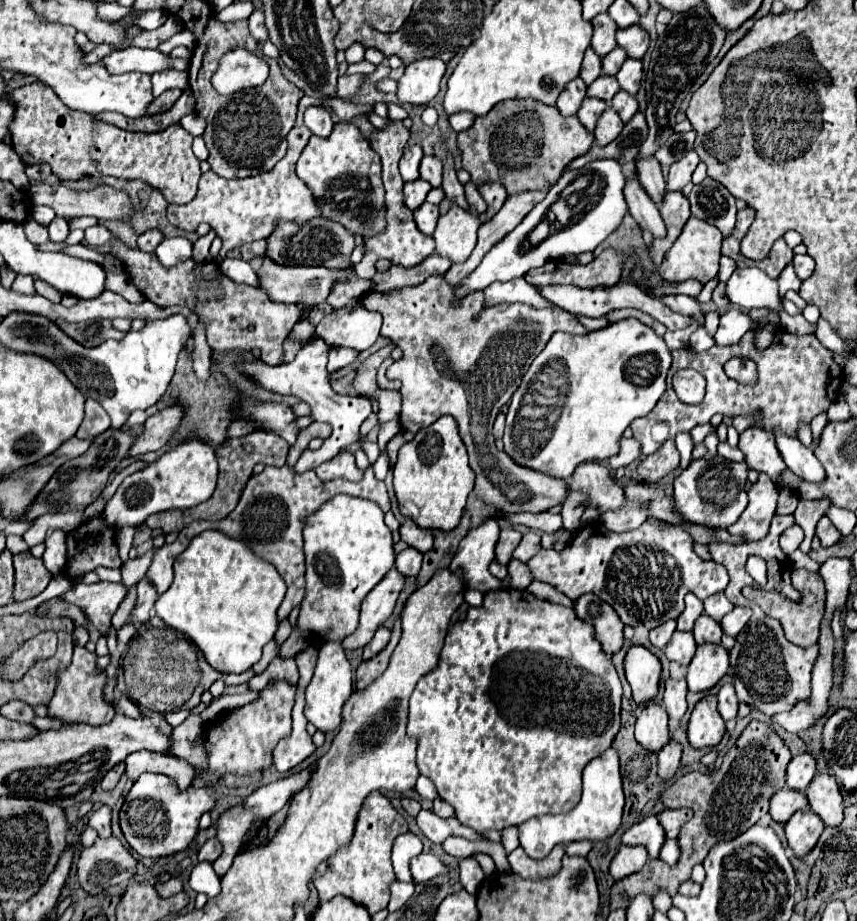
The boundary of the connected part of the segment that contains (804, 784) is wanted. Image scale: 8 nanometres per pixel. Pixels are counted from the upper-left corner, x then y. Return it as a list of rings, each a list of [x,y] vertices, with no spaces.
[[[804,752],[800,756],[794,756],[790,760],[790,766],[788,766],[788,774],[786,774],[786,784],[794,790],[800,790],[804,792],[808,788],[808,784],[812,782],[814,778],[814,772],[816,772],[816,760],[812,754]]]

